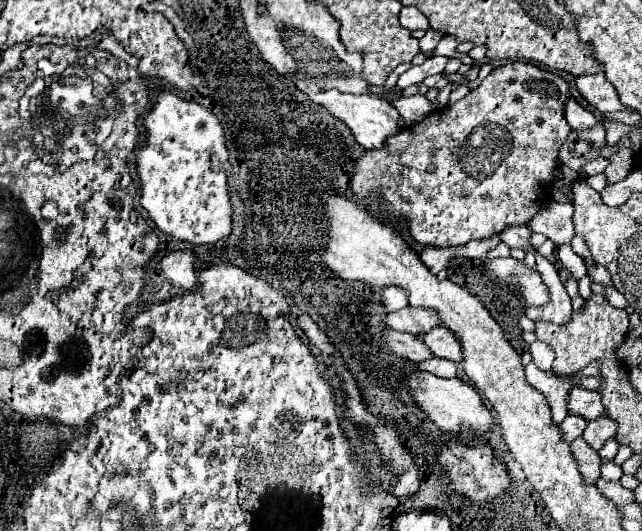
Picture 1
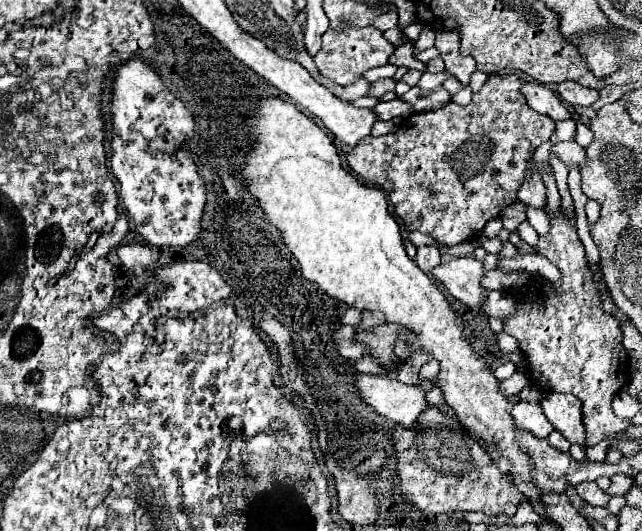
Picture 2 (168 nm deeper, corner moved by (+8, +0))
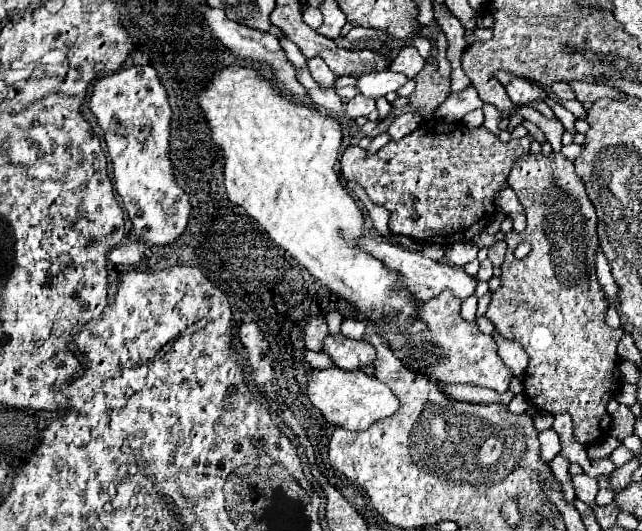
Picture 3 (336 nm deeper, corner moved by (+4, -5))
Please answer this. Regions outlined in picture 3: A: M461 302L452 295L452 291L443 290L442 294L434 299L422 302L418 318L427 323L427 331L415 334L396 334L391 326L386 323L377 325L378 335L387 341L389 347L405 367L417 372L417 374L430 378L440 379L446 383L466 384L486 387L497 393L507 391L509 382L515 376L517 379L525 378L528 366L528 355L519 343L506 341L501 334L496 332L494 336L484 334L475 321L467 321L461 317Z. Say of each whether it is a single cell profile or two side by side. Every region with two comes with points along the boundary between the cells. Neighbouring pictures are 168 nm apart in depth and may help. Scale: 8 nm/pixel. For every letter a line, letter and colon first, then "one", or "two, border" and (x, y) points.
A: two, border (494, 336), (498, 357), (514, 375)

